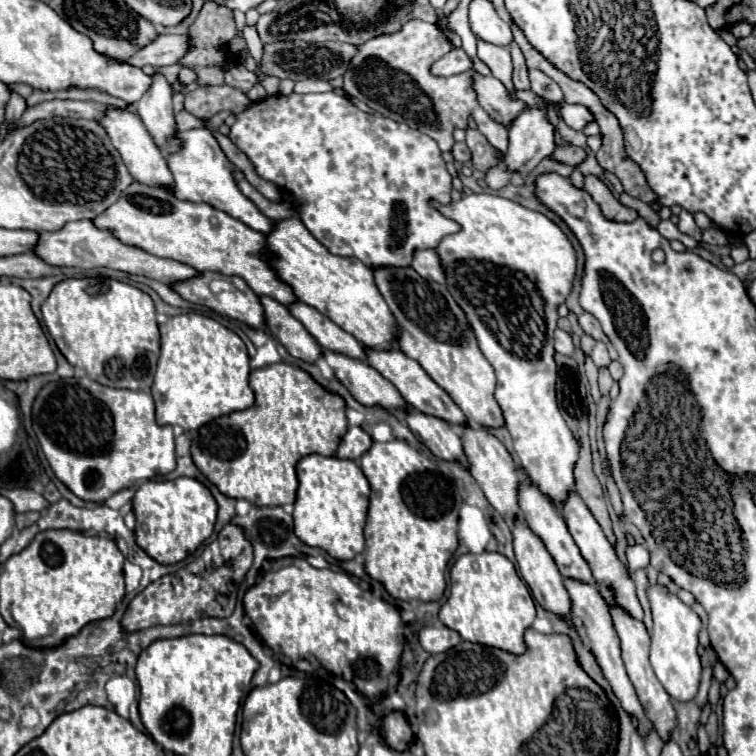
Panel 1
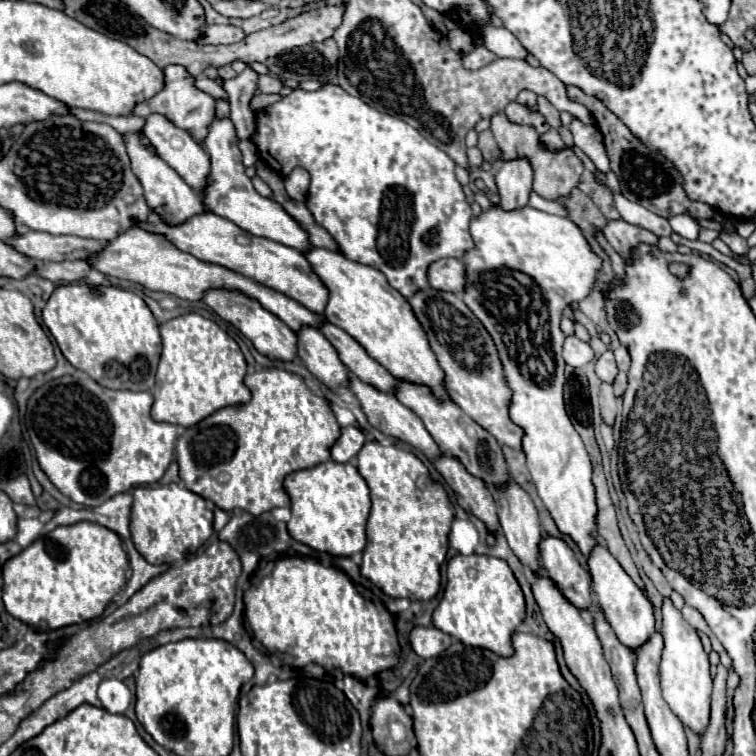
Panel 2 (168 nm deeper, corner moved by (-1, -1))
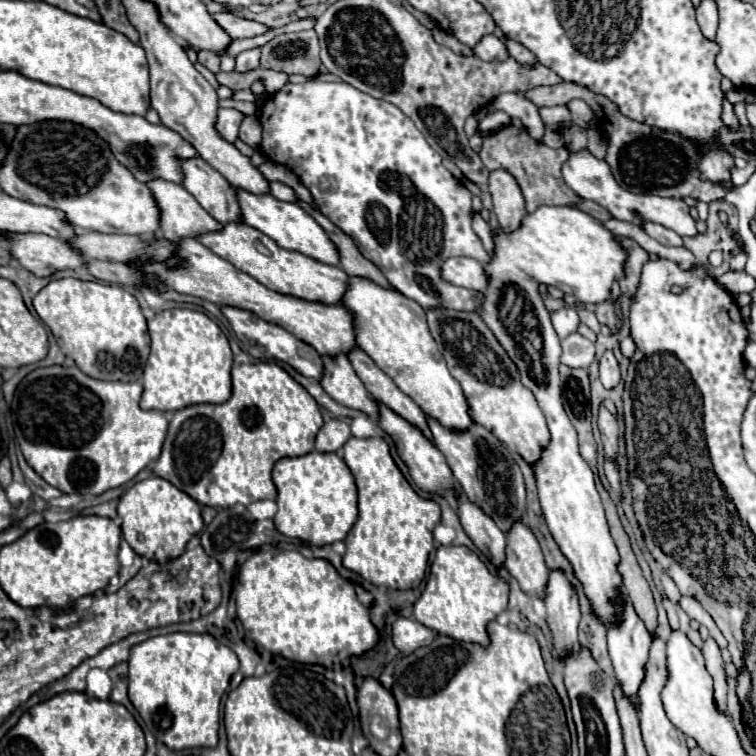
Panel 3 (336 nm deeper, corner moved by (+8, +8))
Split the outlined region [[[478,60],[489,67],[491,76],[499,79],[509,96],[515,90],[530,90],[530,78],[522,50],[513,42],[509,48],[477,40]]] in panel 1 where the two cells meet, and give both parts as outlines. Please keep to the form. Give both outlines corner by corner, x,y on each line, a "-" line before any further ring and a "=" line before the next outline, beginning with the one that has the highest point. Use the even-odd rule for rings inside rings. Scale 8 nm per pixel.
477,40
477,56
479,61
489,67
491,76
502,82
509,96
514,97
513,62
510,48
=
513,42
509,45
511,59
513,62
513,82
515,90
530,90
530,78
528,76
528,68
525,63
522,50
518,48
518,44

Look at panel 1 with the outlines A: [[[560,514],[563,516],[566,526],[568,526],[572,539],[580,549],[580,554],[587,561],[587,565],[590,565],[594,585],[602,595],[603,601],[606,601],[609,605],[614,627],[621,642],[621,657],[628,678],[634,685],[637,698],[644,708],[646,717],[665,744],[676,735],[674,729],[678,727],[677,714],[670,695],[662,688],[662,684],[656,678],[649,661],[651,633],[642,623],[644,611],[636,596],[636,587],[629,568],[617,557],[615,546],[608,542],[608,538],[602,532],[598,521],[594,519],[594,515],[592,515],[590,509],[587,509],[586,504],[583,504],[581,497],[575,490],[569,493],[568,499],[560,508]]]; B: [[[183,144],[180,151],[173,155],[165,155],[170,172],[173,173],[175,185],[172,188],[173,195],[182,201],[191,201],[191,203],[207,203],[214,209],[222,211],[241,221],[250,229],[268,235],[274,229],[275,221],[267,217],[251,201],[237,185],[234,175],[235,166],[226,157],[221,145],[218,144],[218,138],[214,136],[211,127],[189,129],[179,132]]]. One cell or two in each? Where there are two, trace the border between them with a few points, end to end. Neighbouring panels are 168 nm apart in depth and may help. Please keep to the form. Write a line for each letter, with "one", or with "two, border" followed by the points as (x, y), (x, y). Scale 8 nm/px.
A: two, border (609, 607), (615, 605), (621, 607), (632, 617), (641, 621)
B: one

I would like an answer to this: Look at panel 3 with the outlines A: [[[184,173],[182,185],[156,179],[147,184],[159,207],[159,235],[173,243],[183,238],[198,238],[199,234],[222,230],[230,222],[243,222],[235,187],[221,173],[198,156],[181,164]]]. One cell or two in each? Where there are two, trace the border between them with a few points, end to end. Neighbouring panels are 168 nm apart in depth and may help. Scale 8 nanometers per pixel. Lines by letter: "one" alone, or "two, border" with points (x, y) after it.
A: two, border (183, 185), (183, 188), (211, 216), (223, 224)

